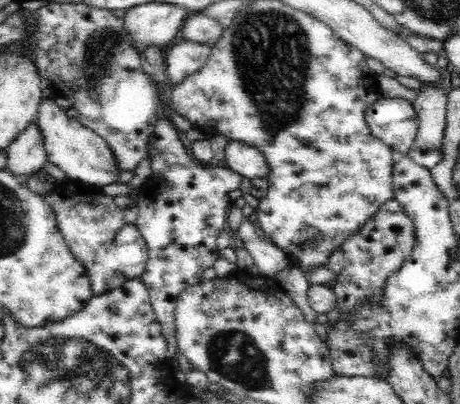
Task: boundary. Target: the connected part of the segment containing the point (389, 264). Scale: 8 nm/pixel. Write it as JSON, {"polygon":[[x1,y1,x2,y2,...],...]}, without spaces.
{"polygon":[[388,200,382,204,374,216,361,225,355,234,349,235,338,249,342,253,343,267,331,284,338,297,338,311,342,321,353,325,353,313,369,304,371,308,380,306,384,300,384,289,387,278,394,274,408,258,415,244,415,233,412,220,402,211,396,200]]}

